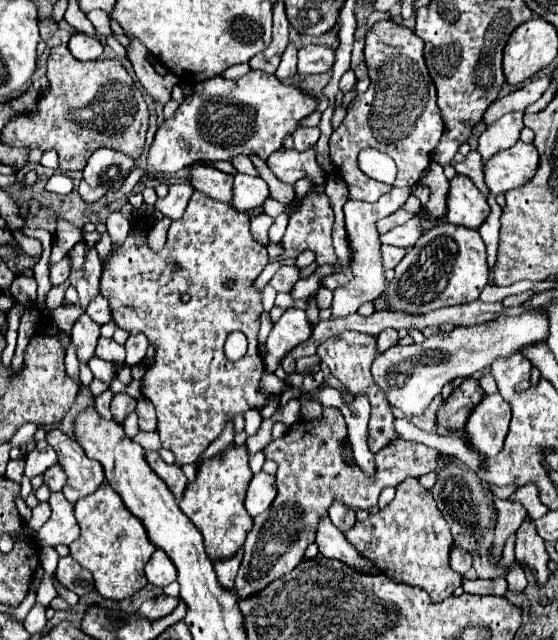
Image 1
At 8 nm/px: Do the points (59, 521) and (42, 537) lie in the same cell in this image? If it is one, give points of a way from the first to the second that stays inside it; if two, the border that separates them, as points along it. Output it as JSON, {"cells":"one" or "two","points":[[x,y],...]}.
{"cells":"one","points":[[49,527]]}

